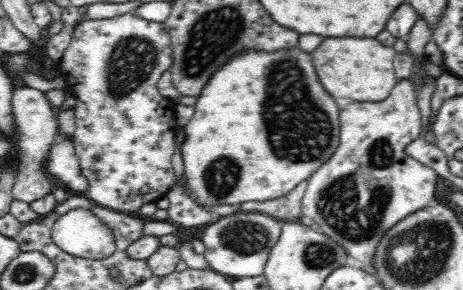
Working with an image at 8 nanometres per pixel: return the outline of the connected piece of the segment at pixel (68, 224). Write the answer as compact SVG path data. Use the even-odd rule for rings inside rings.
M75 208L60 216L53 225L52 239L63 251L79 258L99 260L115 252L111 228L85 208Z

